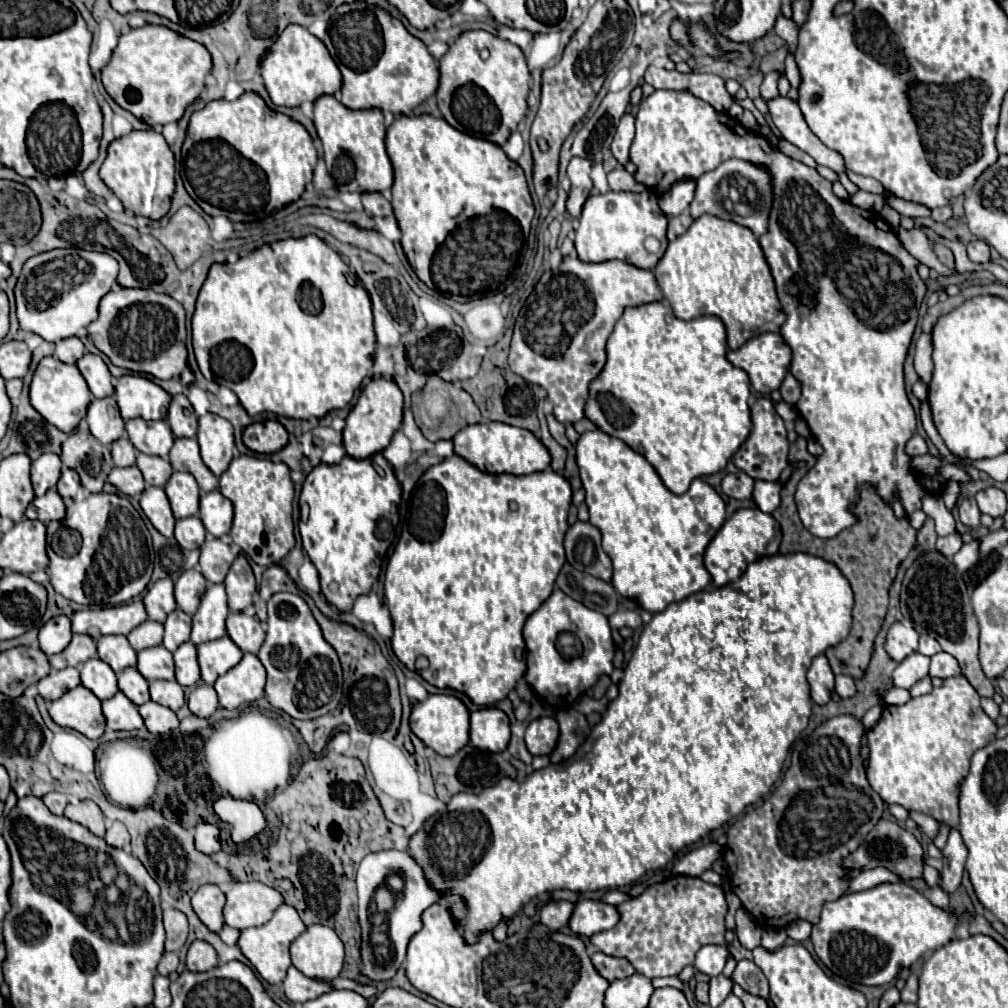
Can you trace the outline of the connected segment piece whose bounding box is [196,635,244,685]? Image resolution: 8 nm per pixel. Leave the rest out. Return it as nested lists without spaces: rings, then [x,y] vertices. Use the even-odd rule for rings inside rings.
[[[228,635],[214,641],[200,643],[196,649],[198,649],[198,663],[200,663],[202,679],[208,685],[212,685],[216,677],[224,675],[228,669],[238,665],[244,655]]]

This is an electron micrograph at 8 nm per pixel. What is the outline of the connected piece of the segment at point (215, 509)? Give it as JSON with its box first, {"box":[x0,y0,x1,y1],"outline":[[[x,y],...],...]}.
{"box":[198,489,234,537],"outline":[[[214,489],[200,497],[198,517],[204,523],[208,533],[212,533],[214,537],[224,537],[232,527],[234,509],[232,503],[218,489]]]}

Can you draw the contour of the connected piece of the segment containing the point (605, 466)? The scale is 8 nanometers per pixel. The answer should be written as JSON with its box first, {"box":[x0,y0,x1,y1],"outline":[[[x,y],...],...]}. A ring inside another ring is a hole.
{"box":[576,429,726,613],"outline":[[[600,429],[580,435],[576,443],[576,463],[586,491],[590,523],[602,533],[602,547],[614,565],[612,585],[622,597],[636,599],[642,609],[658,613],[672,601],[682,601],[684,597],[710,585],[712,577],[702,563],[702,555],[726,519],[726,505],[708,483],[694,479],[684,495],[674,495],[666,489],[654,467],[640,453],[630,449],[618,437],[612,437]]]}

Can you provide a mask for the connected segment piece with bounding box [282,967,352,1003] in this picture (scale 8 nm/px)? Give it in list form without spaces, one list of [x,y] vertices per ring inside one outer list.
[[[290,967],[286,979],[282,981],[282,989],[292,1003],[304,1003],[310,1001],[312,997],[320,997],[320,993],[328,993],[328,989],[348,989],[350,985],[352,983],[342,977],[336,977],[330,983],[310,979],[304,973],[300,973],[296,967]]]

